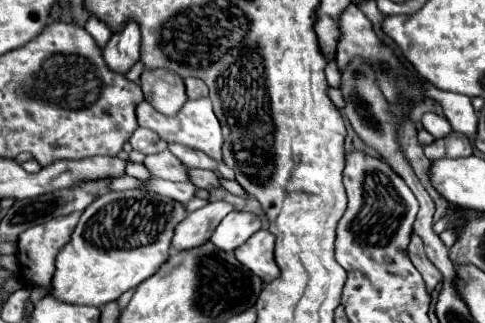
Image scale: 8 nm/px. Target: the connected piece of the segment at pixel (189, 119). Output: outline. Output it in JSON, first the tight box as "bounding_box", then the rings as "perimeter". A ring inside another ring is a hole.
{"bounding_box":[135,98,223,162],"perimeter":[[[205,98],[205,100],[187,100],[185,106],[181,108],[181,112],[179,112],[177,116],[173,116],[173,118],[161,116],[159,112],[155,112],[149,102],[141,102],[141,104],[137,106],[135,114],[137,114],[139,126],[157,132],[165,142],[185,144],[185,146],[189,146],[189,148],[193,148],[193,150],[201,150],[201,152],[205,152],[207,156],[211,156],[213,160],[221,162],[223,136],[221,136],[221,126],[219,126],[217,116],[213,114],[211,100],[209,100],[209,98]]]}

